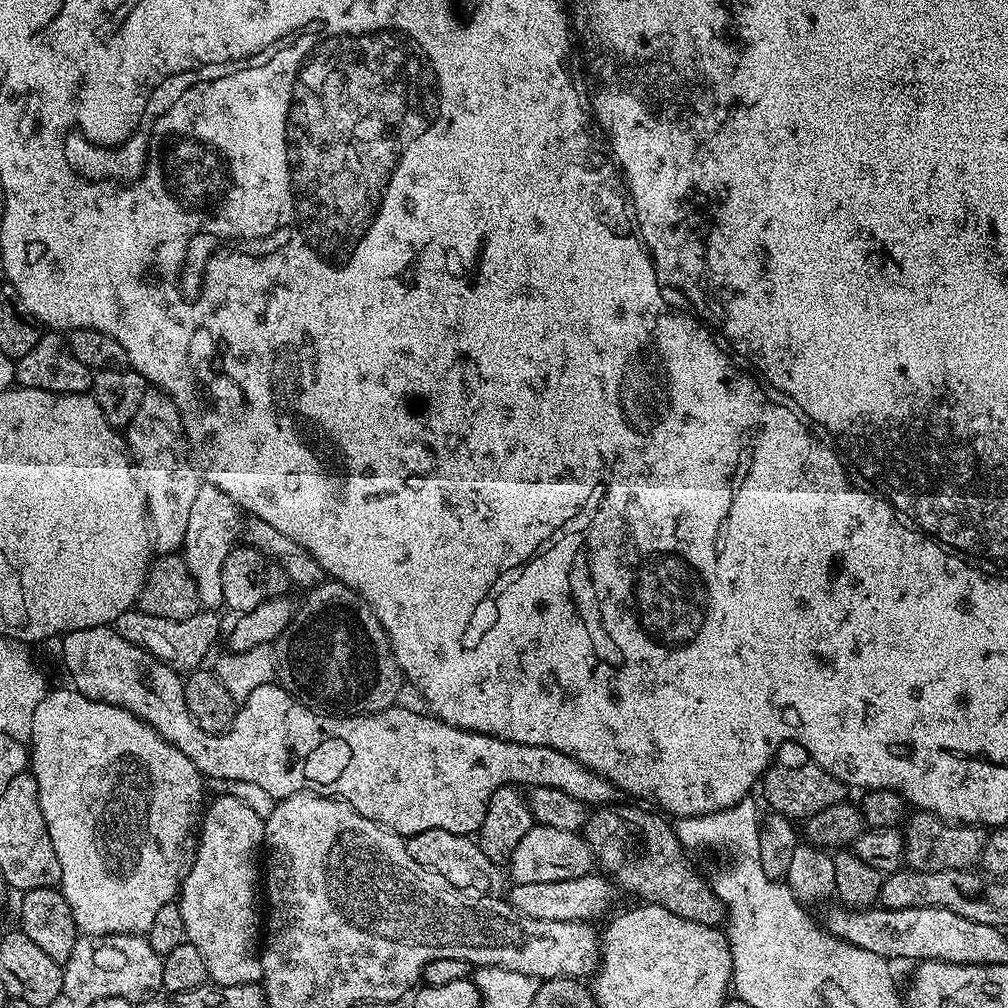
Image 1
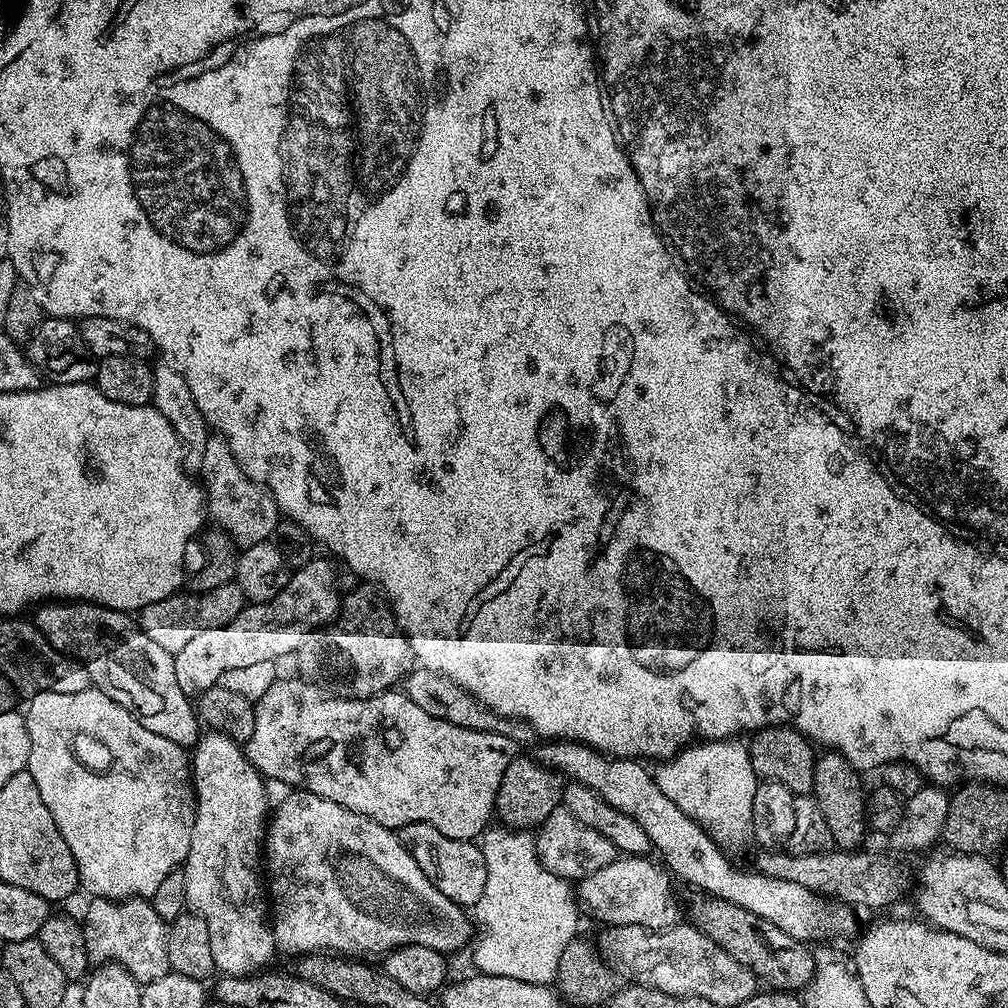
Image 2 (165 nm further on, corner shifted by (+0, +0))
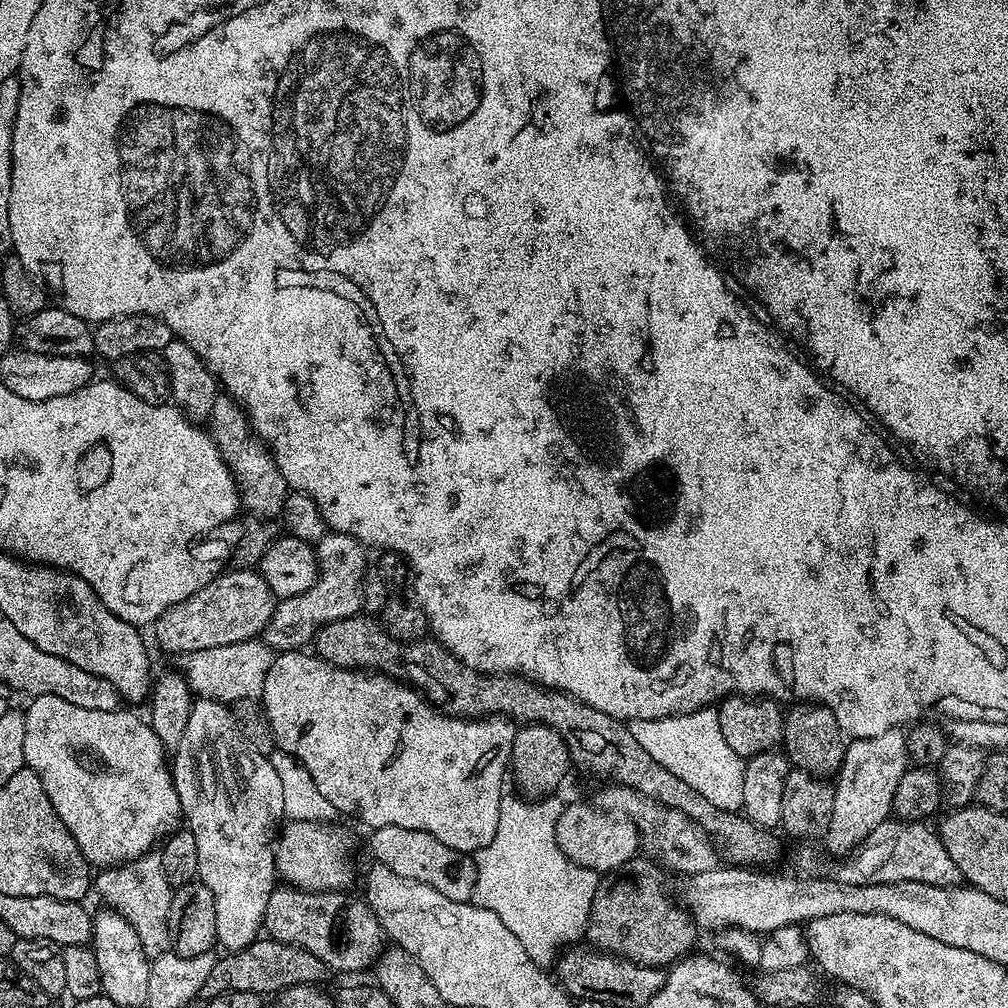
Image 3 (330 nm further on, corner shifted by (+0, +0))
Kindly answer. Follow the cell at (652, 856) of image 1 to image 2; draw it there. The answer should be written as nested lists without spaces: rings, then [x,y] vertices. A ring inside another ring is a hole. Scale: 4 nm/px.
[[[698,895],[696,901],[686,908],[692,917],[692,927],[698,929],[706,938],[718,942],[730,958],[742,962],[761,981],[764,980],[769,989],[781,992],[799,993],[812,978],[814,959],[807,943],[790,938],[786,930],[778,930],[774,922],[764,920],[760,916],[750,914],[750,910],[742,910],[742,906],[734,906],[734,902],[720,900],[717,896]]]

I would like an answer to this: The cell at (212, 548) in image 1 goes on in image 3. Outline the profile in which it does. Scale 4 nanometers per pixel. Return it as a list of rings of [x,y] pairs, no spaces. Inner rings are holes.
[[[217,395],[214,410],[210,410],[206,421],[206,431],[218,446],[222,458],[232,471],[232,477],[236,479],[236,491],[243,511],[259,516],[261,520],[276,520],[283,513],[290,489],[268,445],[252,429],[252,423],[248,421],[242,405],[232,396]]]

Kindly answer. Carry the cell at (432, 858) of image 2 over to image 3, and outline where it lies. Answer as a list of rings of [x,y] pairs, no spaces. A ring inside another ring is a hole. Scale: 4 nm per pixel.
[[[387,824],[371,829],[370,835],[372,837],[368,840],[368,848],[372,851],[371,859],[375,863],[394,870],[394,874],[402,874],[402,878],[426,882],[426,886],[434,886],[438,894],[446,894],[446,898],[459,904],[472,900],[476,885],[476,862],[469,853],[454,850],[446,846],[446,842],[438,842],[434,834],[406,830],[402,826]]]

